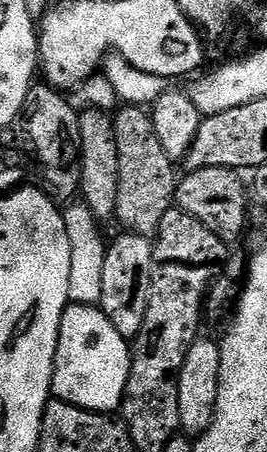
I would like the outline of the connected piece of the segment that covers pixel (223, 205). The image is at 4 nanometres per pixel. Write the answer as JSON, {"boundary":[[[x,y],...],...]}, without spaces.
{"boundary":[[[226,168],[189,170],[177,181],[175,205],[190,216],[194,216],[194,220],[202,220],[202,224],[206,224],[206,228],[210,228],[210,232],[214,232],[214,236],[218,236],[223,242],[235,244],[244,234],[244,225],[248,222],[248,202],[250,206],[249,187],[246,185],[245,179],[243,182],[240,178],[243,177],[237,171]]]}

